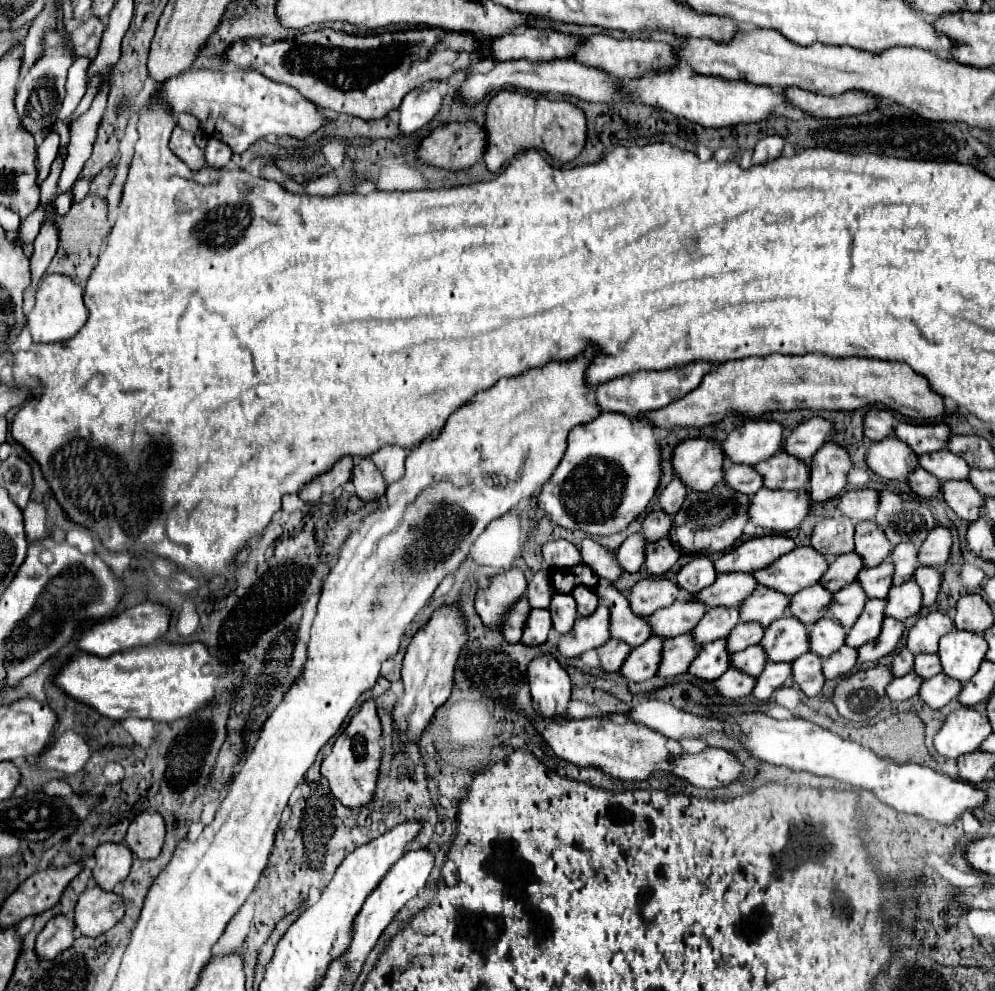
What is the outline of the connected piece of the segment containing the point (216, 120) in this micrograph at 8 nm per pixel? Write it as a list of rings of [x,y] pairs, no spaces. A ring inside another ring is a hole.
[[[188,70],[164,82],[156,92],[158,98],[174,112],[174,116],[180,112],[196,116],[202,130],[208,136],[226,142],[234,154],[242,154],[250,144],[268,134],[306,140],[332,120],[324,116],[316,104],[300,96],[296,88],[274,82],[258,72],[244,74],[242,70]],[[182,88],[186,96],[174,98]]]

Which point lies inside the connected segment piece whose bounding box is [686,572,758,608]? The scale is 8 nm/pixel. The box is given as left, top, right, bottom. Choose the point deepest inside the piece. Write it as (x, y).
(728, 589)

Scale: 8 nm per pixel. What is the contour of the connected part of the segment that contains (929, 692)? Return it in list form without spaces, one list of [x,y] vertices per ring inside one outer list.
[[[942,672],[924,680],[924,684],[920,686],[920,698],[932,708],[932,710],[940,710],[942,706],[946,706],[950,700],[954,700],[960,694],[962,684],[944,676]]]

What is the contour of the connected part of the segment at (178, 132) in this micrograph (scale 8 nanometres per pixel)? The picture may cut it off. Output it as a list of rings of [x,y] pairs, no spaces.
[[[176,126],[174,132],[172,132],[170,148],[172,148],[172,152],[174,152],[180,160],[184,160],[184,162],[188,164],[188,168],[190,168],[192,172],[198,172],[198,170],[204,168],[204,152],[196,146],[192,134],[184,132],[184,130],[178,128],[178,126]]]

